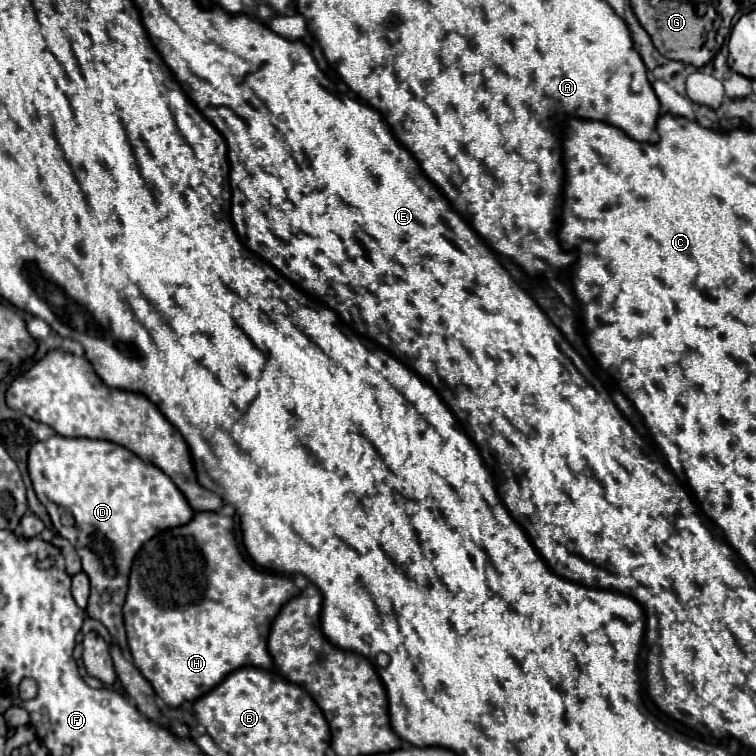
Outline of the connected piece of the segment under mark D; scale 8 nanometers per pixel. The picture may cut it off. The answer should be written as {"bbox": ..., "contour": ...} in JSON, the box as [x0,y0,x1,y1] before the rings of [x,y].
{"bbox":[28,436,196,650],"contour":[[[52,436],[44,442],[36,442],[28,454],[28,472],[38,500],[46,506],[58,534],[68,538],[82,560],[82,570],[90,578],[90,600],[86,614],[100,620],[116,644],[126,650],[126,632],[122,620],[122,606],[128,592],[128,576],[134,556],[140,548],[158,532],[184,526],[196,514],[176,484],[154,464],[146,464],[134,452],[108,440],[90,438],[64,438]]]}

